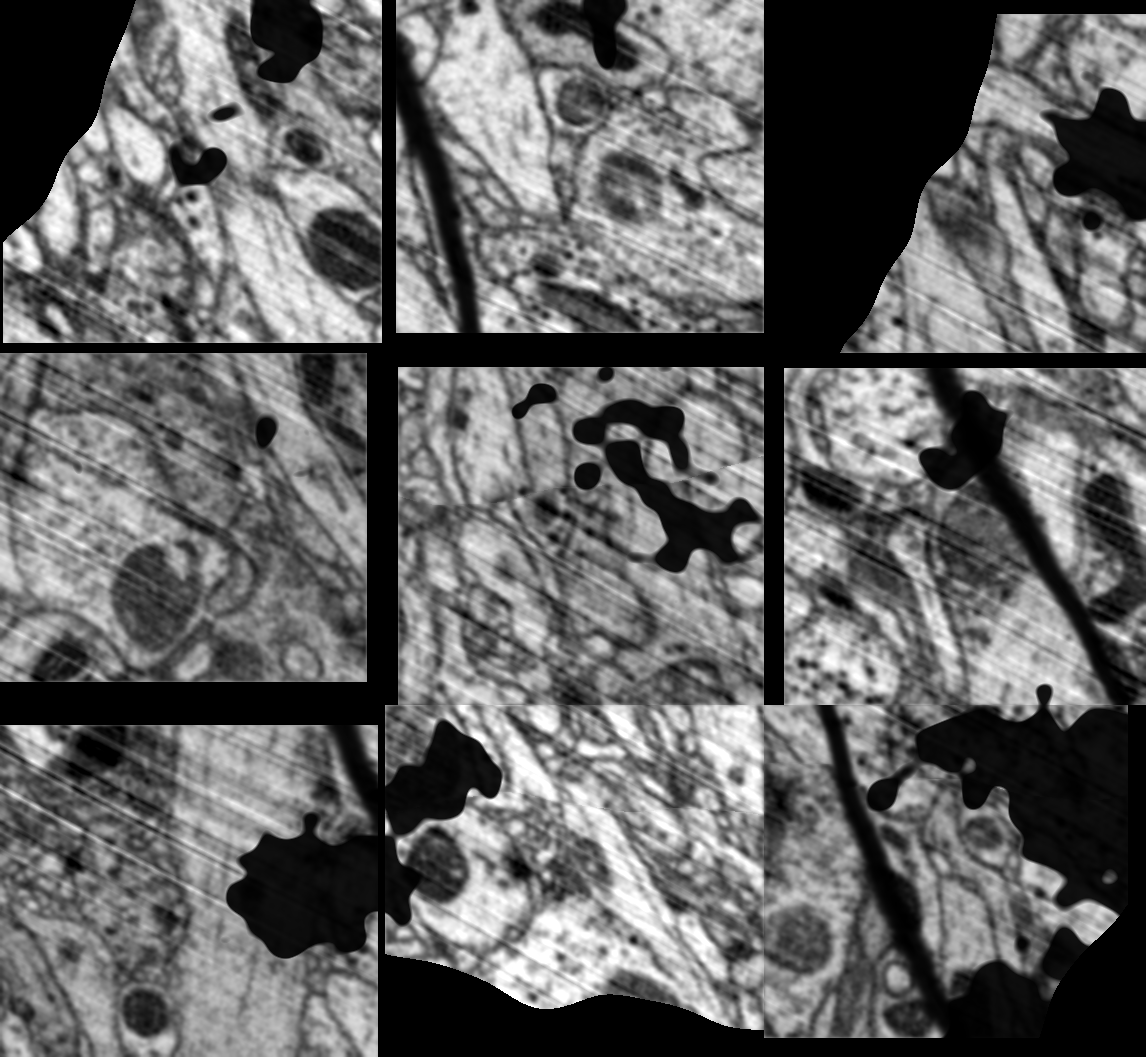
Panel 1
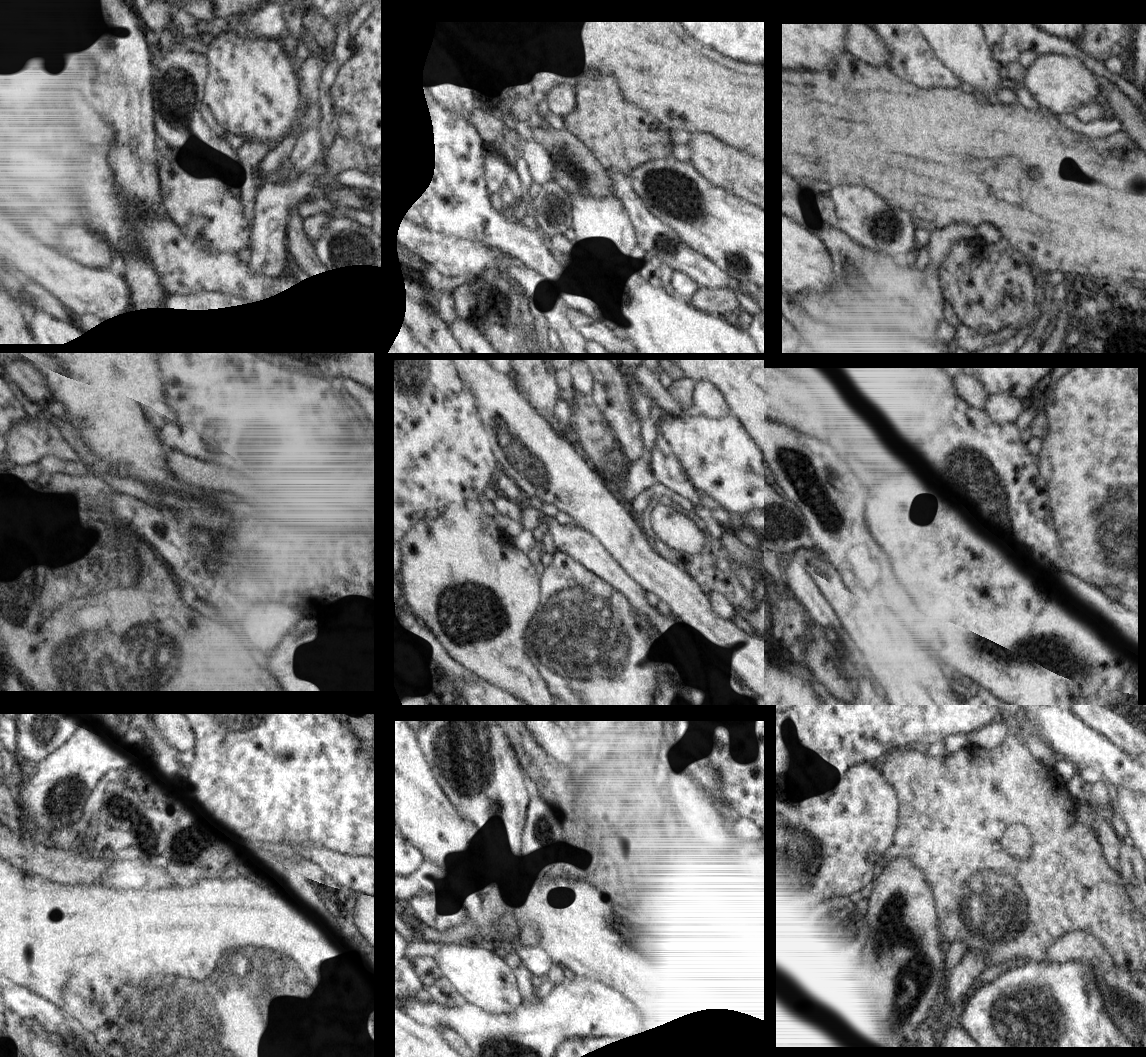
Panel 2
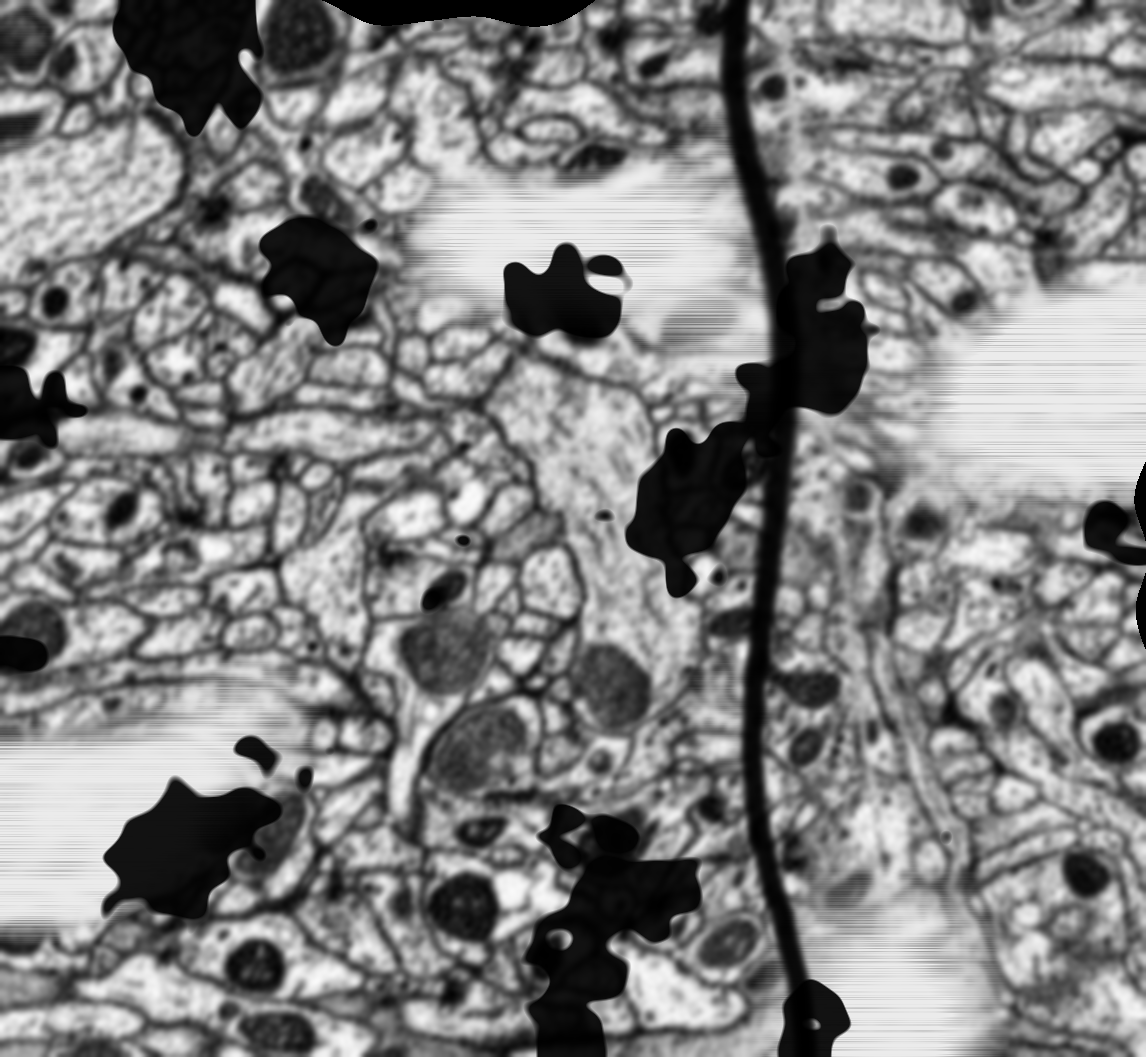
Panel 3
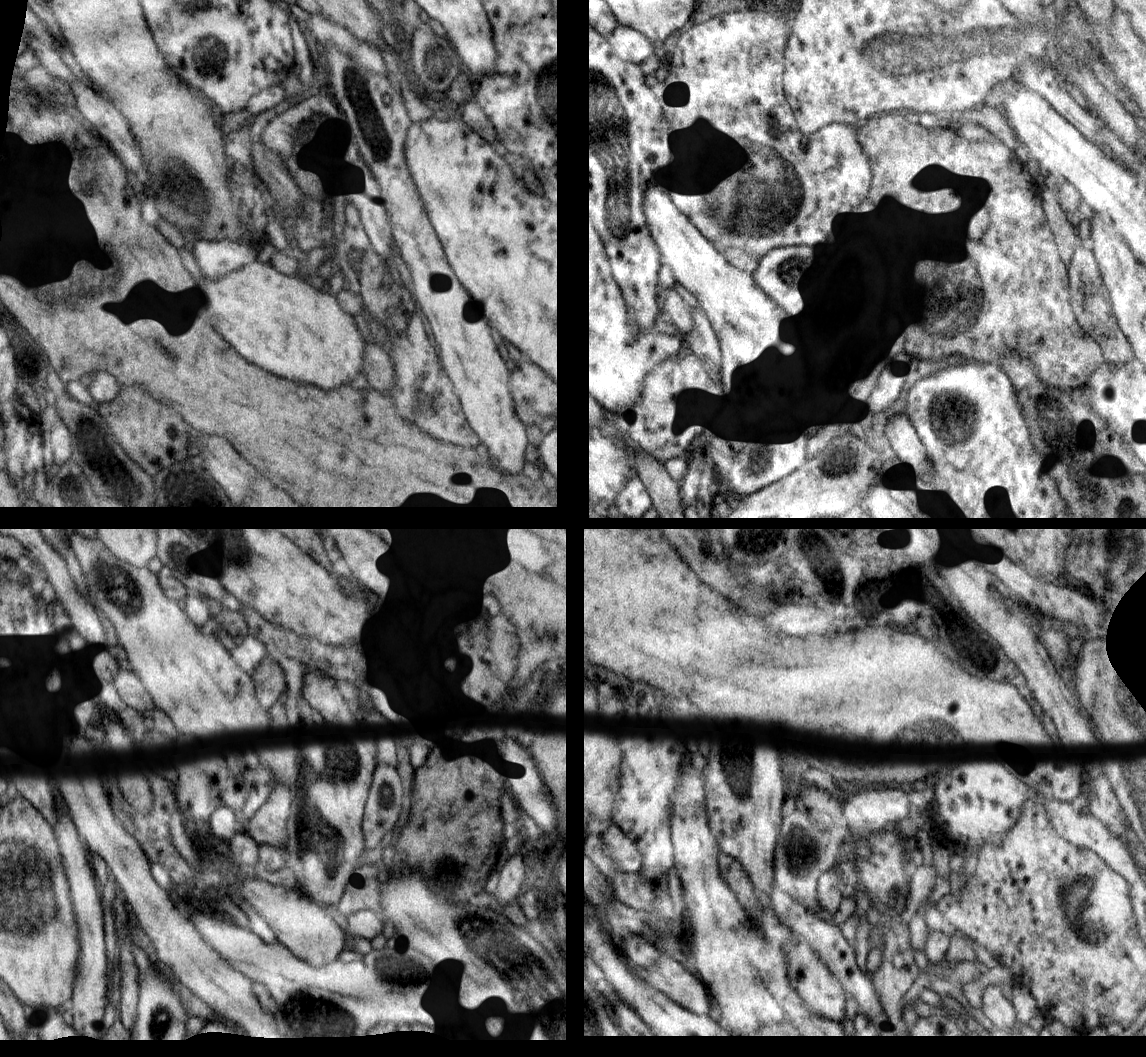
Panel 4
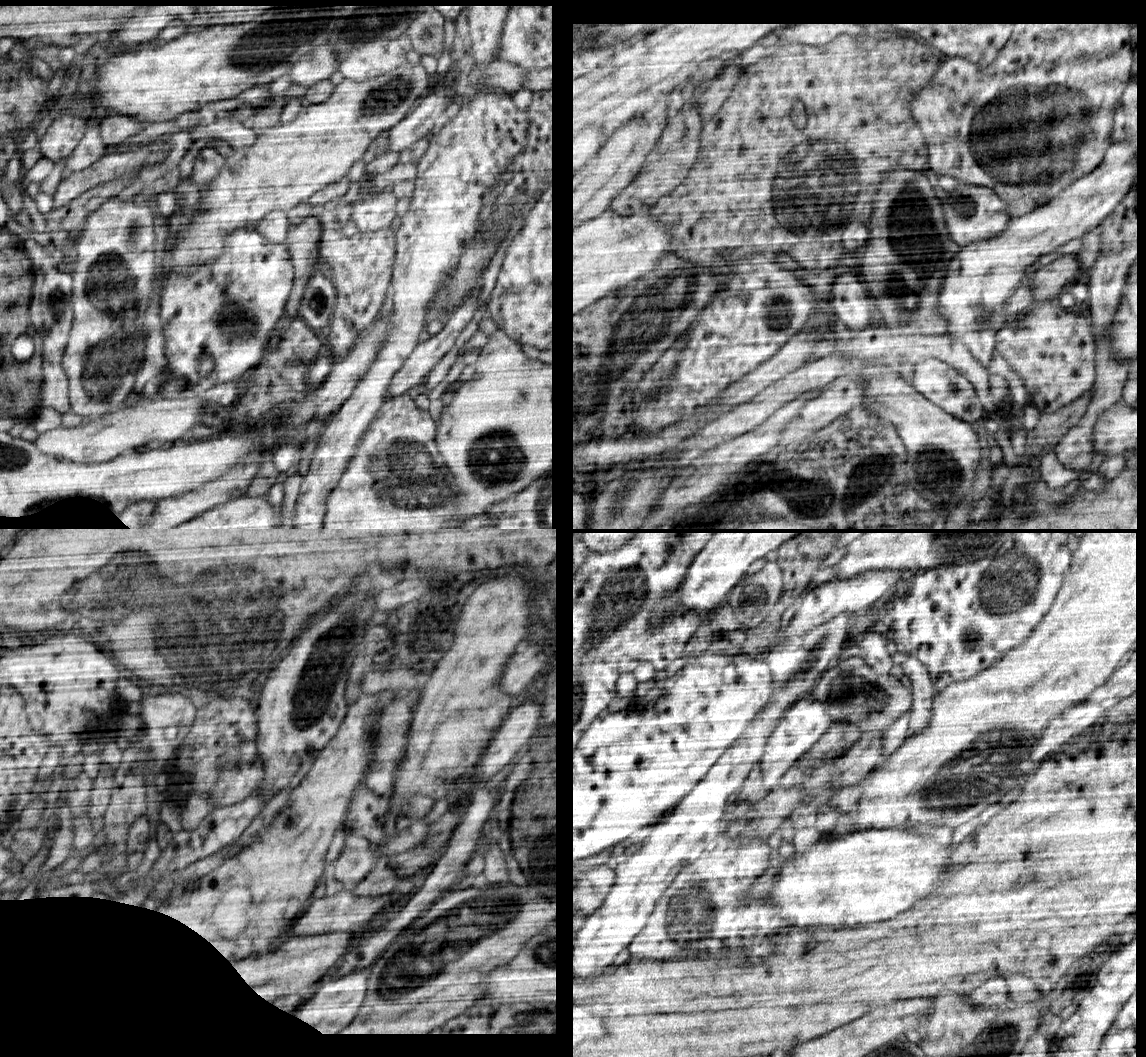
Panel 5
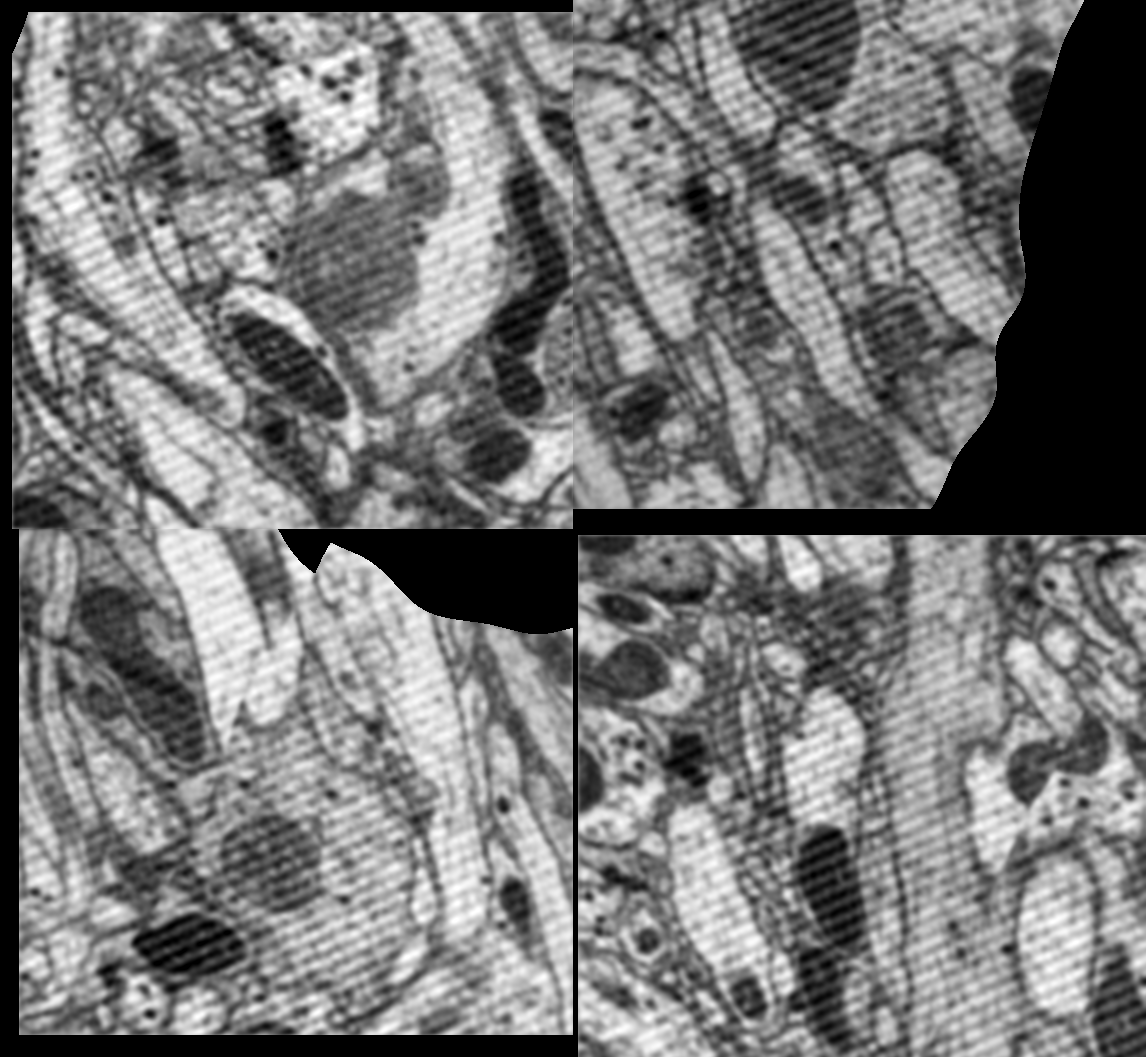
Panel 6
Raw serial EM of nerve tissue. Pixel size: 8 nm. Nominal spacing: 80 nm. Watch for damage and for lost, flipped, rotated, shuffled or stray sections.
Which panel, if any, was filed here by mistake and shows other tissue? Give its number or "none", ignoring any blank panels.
3

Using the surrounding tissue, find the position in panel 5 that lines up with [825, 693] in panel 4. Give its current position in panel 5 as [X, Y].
[250, 545]

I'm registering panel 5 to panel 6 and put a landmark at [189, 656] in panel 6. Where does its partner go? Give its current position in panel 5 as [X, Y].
[596, 312]

